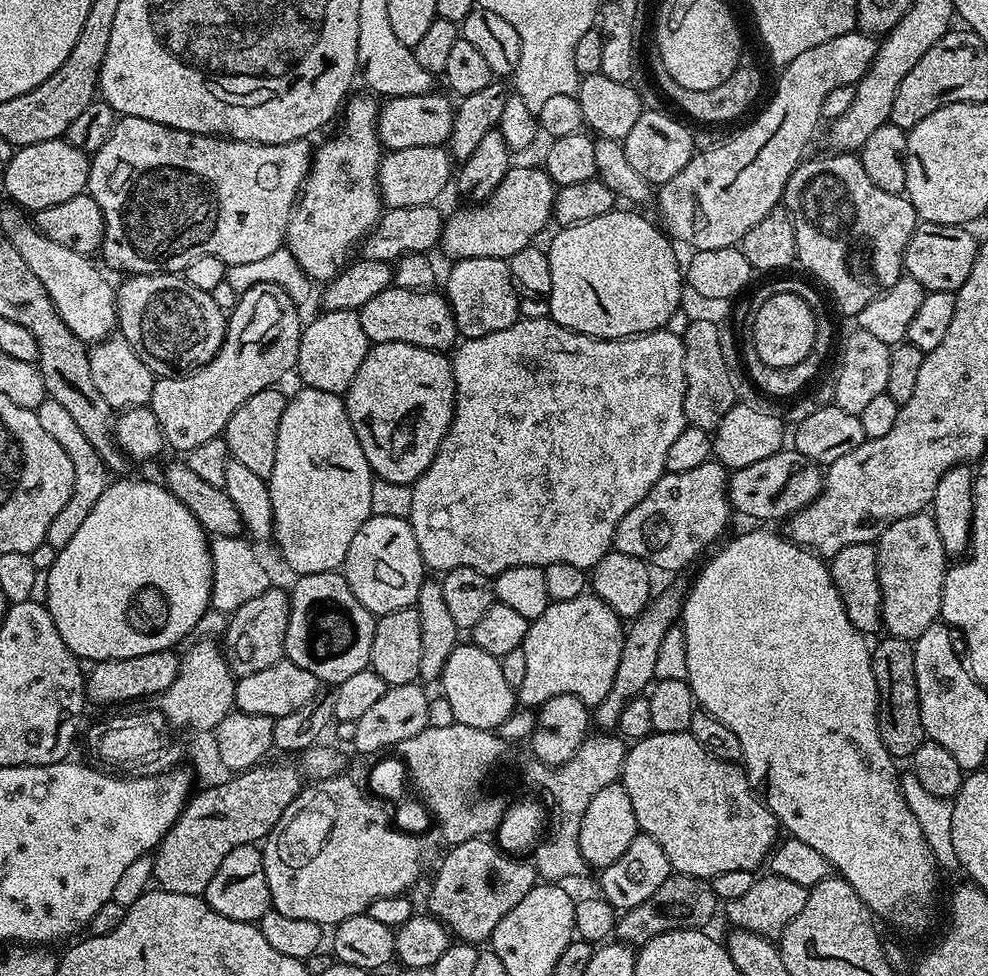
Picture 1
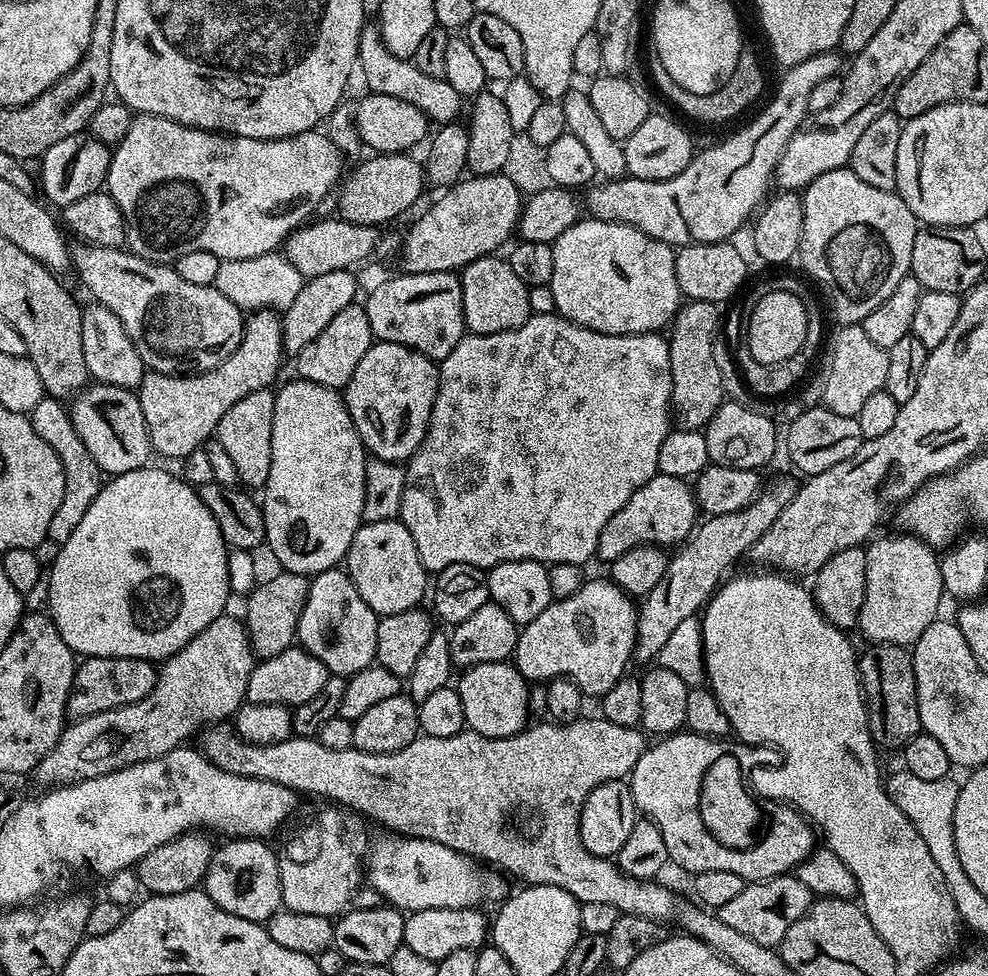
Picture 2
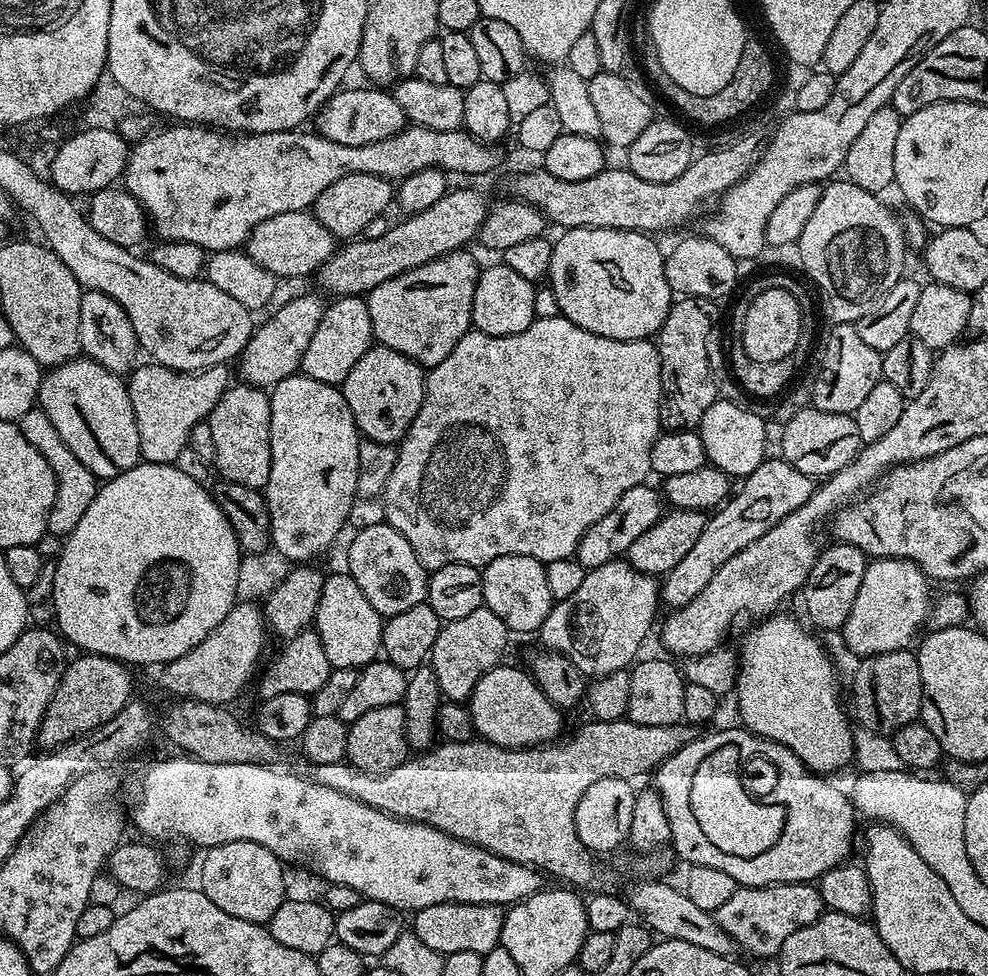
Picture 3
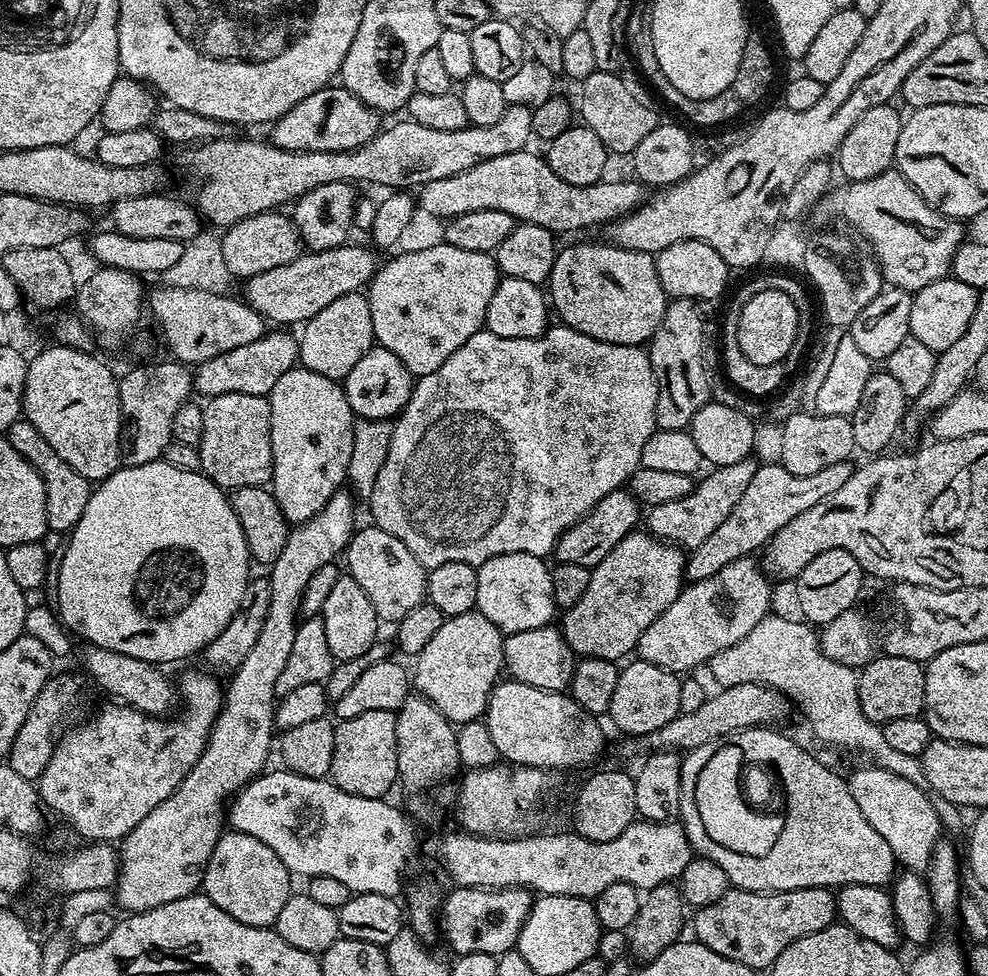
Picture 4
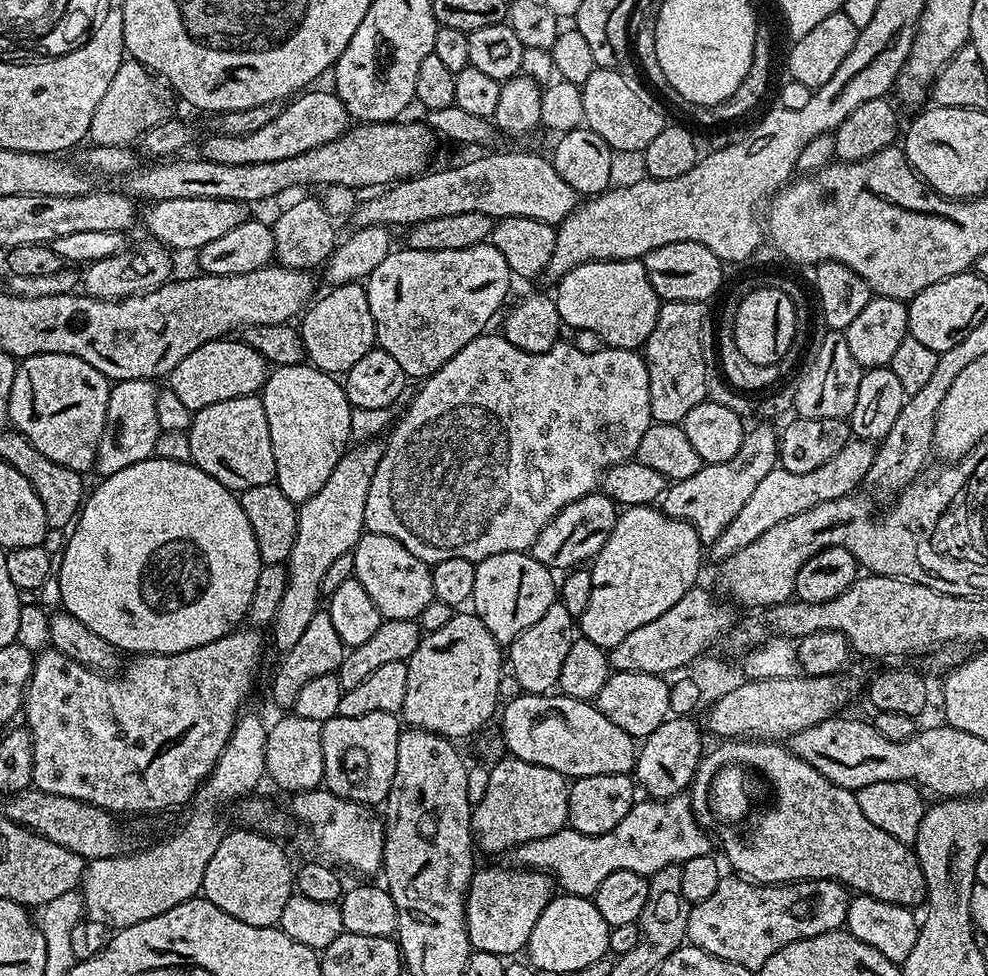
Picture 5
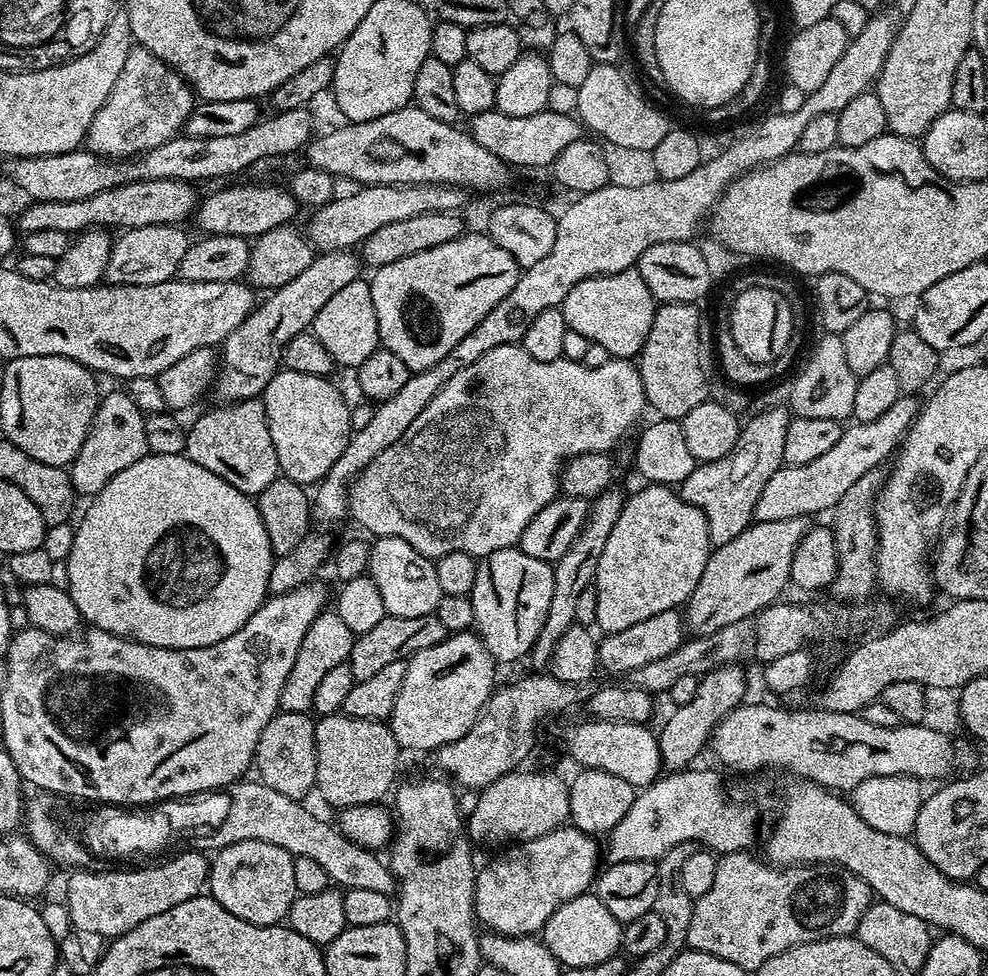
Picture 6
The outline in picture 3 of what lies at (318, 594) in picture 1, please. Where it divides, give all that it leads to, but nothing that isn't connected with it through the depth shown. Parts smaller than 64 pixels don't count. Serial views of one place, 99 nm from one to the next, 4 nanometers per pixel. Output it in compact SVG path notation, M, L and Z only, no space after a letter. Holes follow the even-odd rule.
M347 571L325 575L322 598L318 598L314 631L318 638L322 638L322 650L326 650L326 658L330 658L333 668L359 670L365 664L371 664L381 655L383 629L382 617L376 613L374 606L370 606L370 602L366 602L366 594L358 590L358 582L354 582Z

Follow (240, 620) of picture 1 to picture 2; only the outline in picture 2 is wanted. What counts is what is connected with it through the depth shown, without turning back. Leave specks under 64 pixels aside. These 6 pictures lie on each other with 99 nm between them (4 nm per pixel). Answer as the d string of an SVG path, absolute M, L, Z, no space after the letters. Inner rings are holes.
M282 571L270 581L257 583L247 593L244 628L248 632L248 641L252 643L253 653L260 660L270 658L274 654L282 654L282 650L297 643L296 631L302 618L302 606L306 606L309 583L307 576Z

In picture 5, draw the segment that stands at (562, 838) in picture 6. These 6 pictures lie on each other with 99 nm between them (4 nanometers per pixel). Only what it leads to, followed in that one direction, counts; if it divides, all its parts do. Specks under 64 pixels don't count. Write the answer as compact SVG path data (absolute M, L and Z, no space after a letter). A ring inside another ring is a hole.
M511 867L473 871L466 898L466 926L473 949L501 958L512 958L508 956L527 949L534 922L538 922L542 910L546 910L554 895L554 881L547 872Z

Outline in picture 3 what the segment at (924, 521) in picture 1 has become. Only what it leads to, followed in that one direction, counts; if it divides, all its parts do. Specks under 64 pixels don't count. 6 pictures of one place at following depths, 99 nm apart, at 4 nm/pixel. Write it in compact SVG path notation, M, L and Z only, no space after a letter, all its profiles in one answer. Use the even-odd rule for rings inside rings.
M881 556L869 559L864 565L862 586L858 586L854 606L850 606L850 618L846 618L842 629L846 646L861 658L907 649L930 616L928 584L929 576L914 562Z

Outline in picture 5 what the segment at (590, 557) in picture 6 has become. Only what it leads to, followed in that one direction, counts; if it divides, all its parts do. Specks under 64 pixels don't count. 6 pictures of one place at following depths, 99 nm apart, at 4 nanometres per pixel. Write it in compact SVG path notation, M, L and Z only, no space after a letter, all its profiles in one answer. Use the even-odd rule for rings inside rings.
M554 603L534 626L529 626L514 638L506 648L506 664L512 667L512 676L521 693L543 696L551 693L558 685L558 674L562 674L562 662L570 650L578 632L578 620L566 610L566 606Z

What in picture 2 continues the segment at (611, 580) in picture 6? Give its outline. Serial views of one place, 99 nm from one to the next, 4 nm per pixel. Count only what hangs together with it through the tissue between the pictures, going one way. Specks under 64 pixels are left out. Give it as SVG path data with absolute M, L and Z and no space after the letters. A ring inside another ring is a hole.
M585 579L578 594L570 594L570 598L553 600L528 624L520 628L520 637L516 643L514 666L525 681L541 680L573 680L581 692L588 698L599 698L614 686L629 671L628 659L633 659L636 651L636 613L637 605L633 597L628 596L611 579Z

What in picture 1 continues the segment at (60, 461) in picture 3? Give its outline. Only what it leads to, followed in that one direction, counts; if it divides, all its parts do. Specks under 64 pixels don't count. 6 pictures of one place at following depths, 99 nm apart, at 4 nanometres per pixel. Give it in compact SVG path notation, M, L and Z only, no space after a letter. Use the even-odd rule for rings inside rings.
M46 398L37 406L35 412L38 414L38 422L45 428L46 434L50 434L50 438L54 438L54 442L58 442L58 446L62 446L62 450L66 450L66 455L70 457L70 463L74 466L74 490L70 494L70 502L66 502L66 506L62 506L62 510L56 515L54 522L50 522L50 530L46 530L46 542L59 550L66 546L66 542L70 542L70 538L74 538L74 534L78 534L82 522L86 522L87 516L90 515L90 510L94 510L98 498L102 498L102 494L110 483L110 473L102 462L98 450L94 450L94 446L90 446L89 440L82 434L82 429L74 422L74 417L59 402Z

